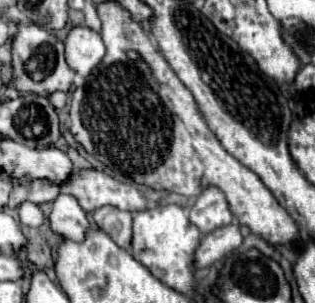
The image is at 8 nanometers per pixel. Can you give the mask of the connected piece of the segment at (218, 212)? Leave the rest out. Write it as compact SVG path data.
M206 187L190 211L190 223L200 229L200 233L210 233L218 227L232 223L232 213L228 209L226 197L218 187Z

